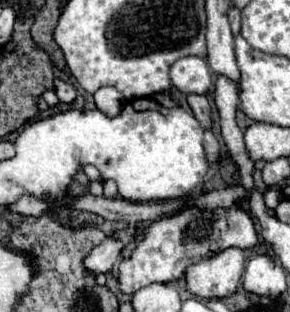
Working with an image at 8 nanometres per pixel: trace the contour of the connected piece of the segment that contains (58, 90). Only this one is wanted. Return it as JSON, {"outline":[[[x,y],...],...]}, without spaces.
{"outline":[[[55,80],[55,94],[59,96],[59,100],[61,100],[61,102],[73,104],[73,102],[75,102],[75,96],[77,96],[77,90],[75,90],[69,82]]]}

